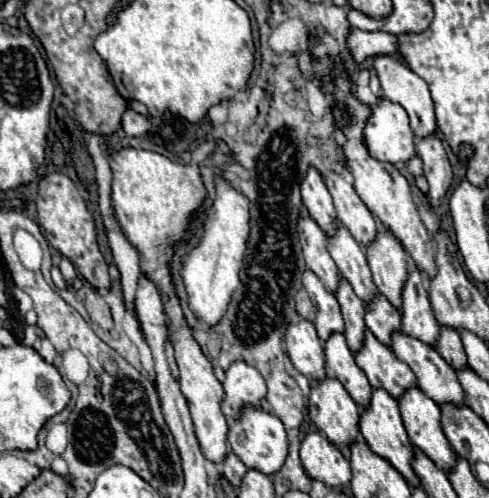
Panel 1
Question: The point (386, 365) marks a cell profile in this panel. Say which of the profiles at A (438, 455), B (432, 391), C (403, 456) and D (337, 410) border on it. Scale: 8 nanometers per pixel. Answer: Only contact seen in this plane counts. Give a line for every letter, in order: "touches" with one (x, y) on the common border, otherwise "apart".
A: touches (407, 390)
B: touches (405, 363)
C: touches (387, 393)
D: apart

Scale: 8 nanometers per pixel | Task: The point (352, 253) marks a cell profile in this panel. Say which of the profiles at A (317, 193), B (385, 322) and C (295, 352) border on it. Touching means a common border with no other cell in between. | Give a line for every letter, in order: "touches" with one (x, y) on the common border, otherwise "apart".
A: touches (335, 232)
B: touches (371, 300)
C: apart

